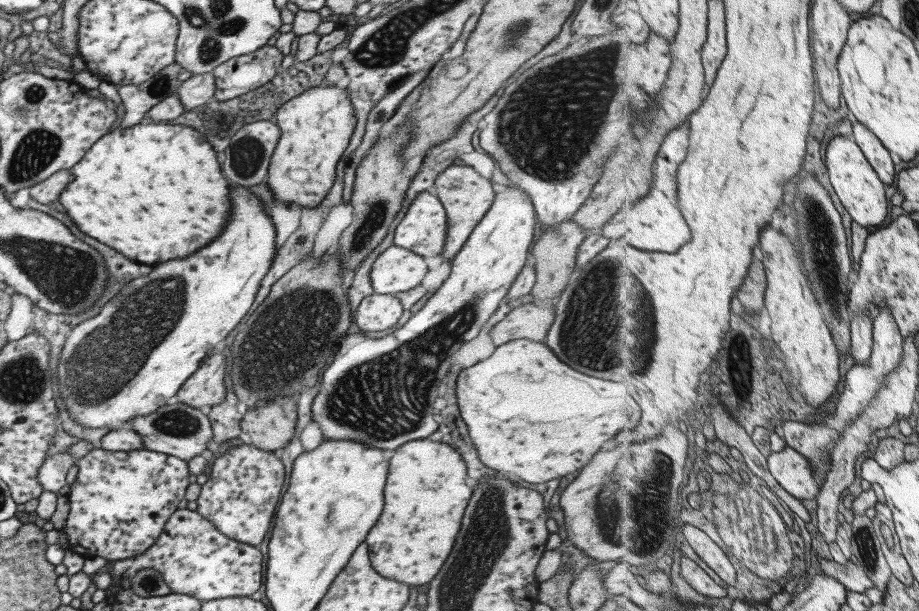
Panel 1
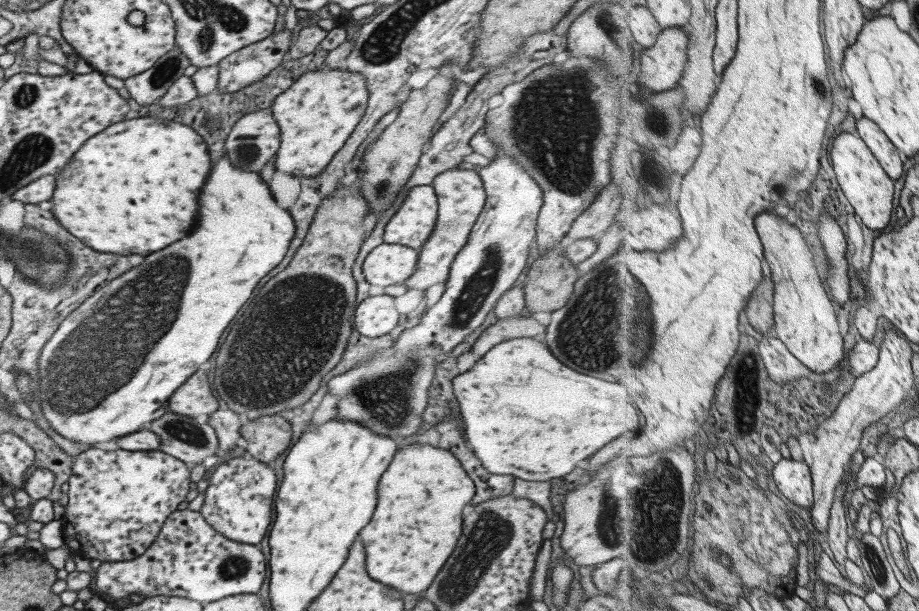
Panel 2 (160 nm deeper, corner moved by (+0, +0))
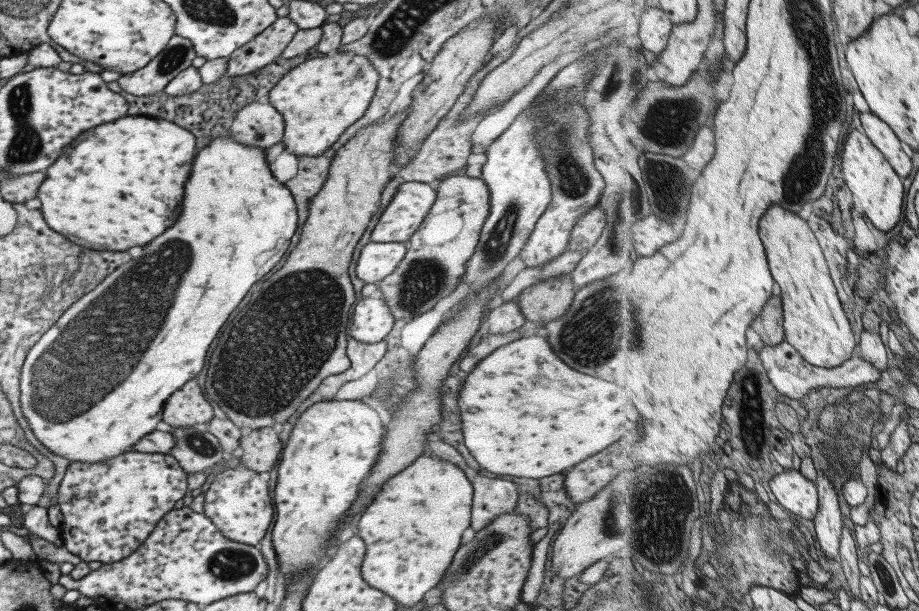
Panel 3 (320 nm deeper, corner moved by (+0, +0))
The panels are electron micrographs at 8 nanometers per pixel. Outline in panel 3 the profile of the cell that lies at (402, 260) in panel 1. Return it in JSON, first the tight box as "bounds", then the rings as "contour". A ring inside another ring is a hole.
{"bounds":[355,242,406,283],"contour":[[[367,242],[357,256],[355,272],[364,283],[377,283],[386,277],[405,254],[406,245],[402,242]]]}

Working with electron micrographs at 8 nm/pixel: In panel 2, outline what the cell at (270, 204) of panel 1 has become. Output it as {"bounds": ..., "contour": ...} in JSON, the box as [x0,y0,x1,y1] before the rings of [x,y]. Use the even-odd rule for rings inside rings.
{"bounds":[259,158,299,210],"contour":[[[271,158],[259,170],[259,177],[269,187],[269,192],[277,204],[288,210],[299,192],[299,178],[274,167],[274,158]]]}

